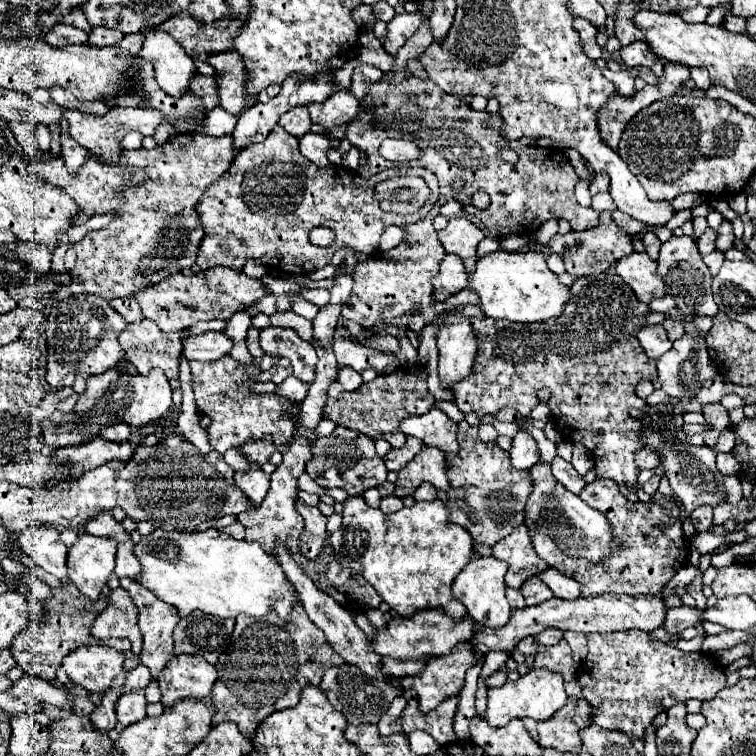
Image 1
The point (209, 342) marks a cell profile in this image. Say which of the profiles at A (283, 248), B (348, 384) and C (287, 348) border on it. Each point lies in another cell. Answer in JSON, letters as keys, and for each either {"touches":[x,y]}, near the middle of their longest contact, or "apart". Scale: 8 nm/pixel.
{"A":"apart","B":"apart","C":"apart"}

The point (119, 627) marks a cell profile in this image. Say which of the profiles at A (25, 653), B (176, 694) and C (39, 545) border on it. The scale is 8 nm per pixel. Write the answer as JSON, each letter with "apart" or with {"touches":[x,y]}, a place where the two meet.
{"A":{"touches":[111,636]},"B":"apart","C":"apart"}

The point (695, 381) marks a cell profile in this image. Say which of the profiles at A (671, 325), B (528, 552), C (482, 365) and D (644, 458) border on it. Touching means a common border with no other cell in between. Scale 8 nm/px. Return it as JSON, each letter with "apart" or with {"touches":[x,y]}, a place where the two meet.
{"A":{"touches":[684,333]},"B":"apart","C":{"touches":[656,369]},"D":"apart"}

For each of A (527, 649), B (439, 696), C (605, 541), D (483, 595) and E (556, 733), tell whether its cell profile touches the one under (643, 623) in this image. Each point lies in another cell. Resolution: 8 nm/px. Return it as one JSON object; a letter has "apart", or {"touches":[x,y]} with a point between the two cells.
{"A":{"touches":[522,639]},"B":{"touches":[474,650]},"C":"apart","D":{"touches":[502,625]},"E":"apart"}

